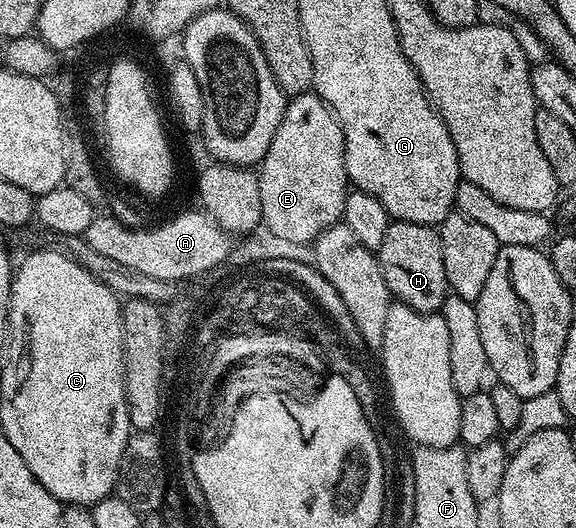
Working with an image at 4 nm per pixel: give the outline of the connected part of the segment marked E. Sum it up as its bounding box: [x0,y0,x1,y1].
[259,97,350,244]

